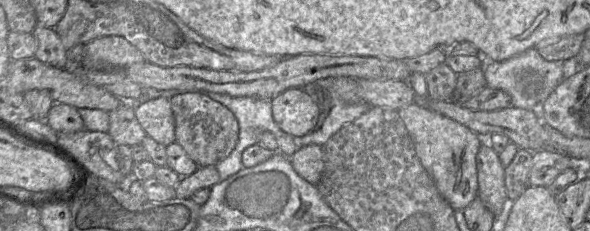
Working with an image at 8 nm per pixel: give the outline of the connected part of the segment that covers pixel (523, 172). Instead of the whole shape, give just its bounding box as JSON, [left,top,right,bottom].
[504,148,533,200]

